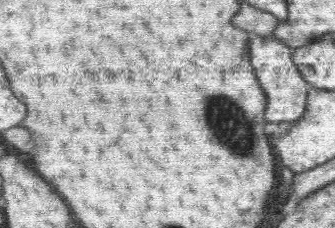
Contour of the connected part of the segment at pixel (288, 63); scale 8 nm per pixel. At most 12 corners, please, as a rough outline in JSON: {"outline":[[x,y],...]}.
{"outline":[[251,35],[248,52],[267,97],[267,122],[293,122],[313,86],[294,50]]}

